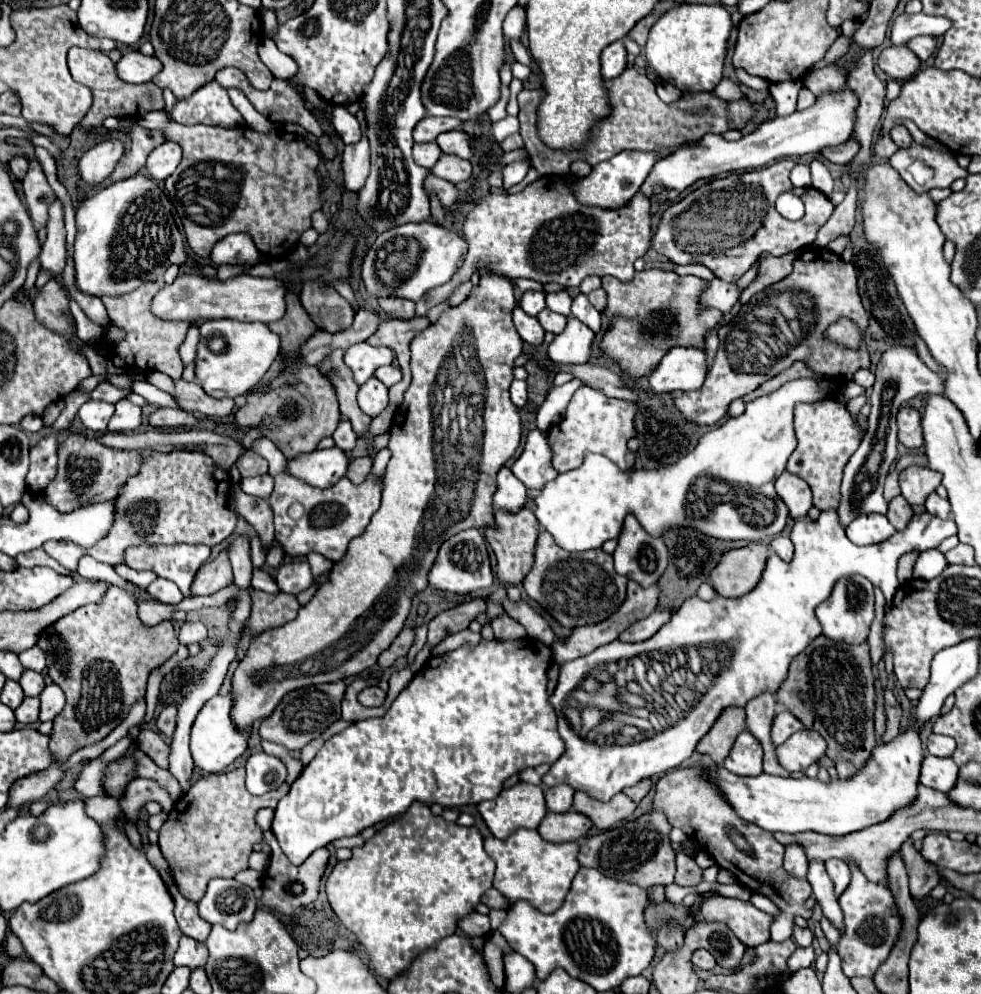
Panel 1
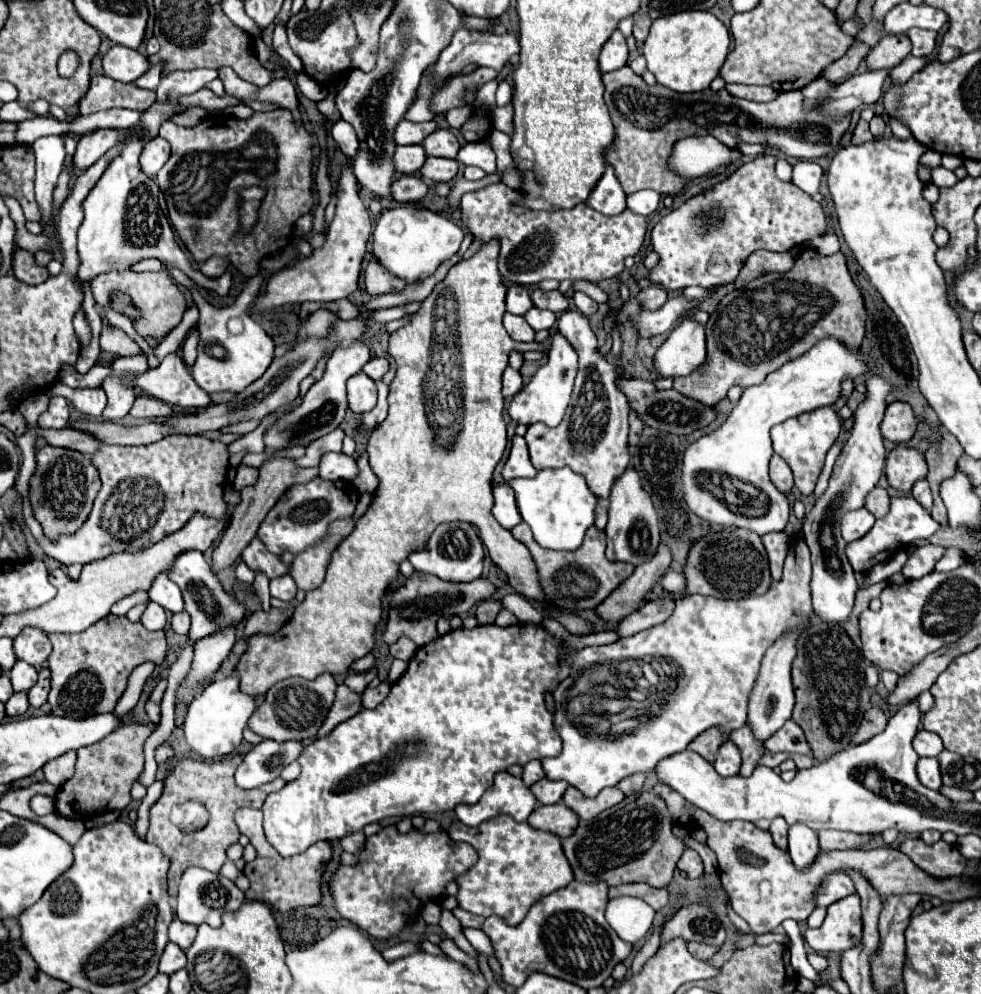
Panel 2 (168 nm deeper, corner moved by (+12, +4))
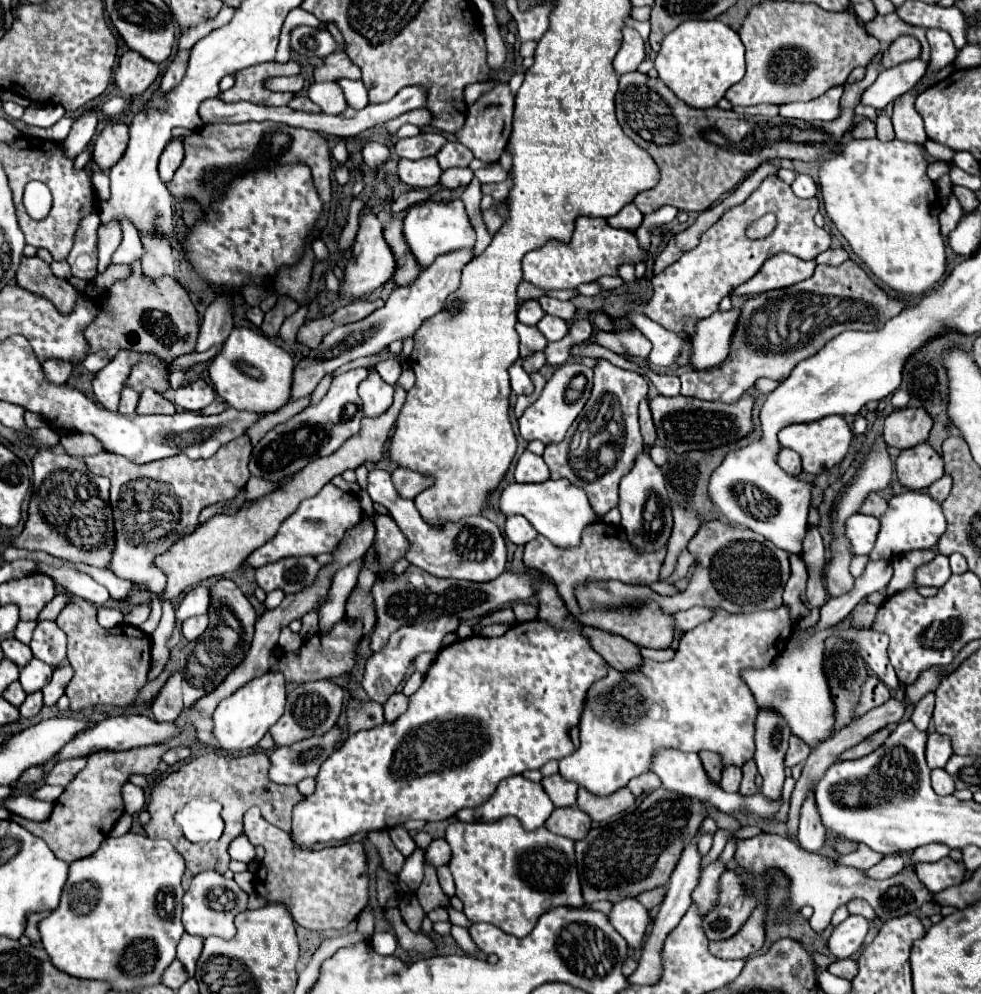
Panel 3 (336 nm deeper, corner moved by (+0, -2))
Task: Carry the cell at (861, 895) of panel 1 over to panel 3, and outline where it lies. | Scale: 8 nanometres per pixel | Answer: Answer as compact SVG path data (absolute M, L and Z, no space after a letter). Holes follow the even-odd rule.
M850 915L846 921L842 921L834 929L834 933L828 941L828 947L830 947L834 957L848 959L862 947L866 933L868 933L868 921L862 917Z

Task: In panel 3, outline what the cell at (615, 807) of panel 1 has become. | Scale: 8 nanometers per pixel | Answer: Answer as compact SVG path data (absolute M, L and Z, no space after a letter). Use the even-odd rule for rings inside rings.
M584 787L578 789L578 807L588 813L592 817L592 821L604 821L612 815L618 815L620 811L628 809L632 803L634 803L634 795L630 793L628 787L622 787L618 789L616 793L608 795L608 797L598 797L598 795L592 795L590 791L586 791Z

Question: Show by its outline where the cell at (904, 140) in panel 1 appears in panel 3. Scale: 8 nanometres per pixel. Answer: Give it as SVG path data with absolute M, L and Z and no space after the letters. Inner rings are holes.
M884 113L878 115L876 133L878 133L880 141L892 141L894 139L894 127L892 127L892 121L890 121L888 115L884 115Z

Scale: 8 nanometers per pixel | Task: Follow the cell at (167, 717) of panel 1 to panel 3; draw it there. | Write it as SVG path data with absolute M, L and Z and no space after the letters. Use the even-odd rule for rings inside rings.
M174 671L160 693L152 701L152 713L158 721L176 721L178 715L184 711L182 703L182 673Z

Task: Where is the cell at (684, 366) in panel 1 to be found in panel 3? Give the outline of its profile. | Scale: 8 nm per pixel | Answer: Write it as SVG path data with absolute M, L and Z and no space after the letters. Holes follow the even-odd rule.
M740 309L716 311L714 315L698 323L696 335L690 341L692 345L690 367L692 369L716 367L728 357L732 335L738 323L738 315L740 315Z

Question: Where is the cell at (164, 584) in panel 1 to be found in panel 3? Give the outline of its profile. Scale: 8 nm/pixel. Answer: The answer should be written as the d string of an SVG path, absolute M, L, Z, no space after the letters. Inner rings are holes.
M198 585L182 599L182 603L176 611L176 619L186 621L188 617L204 615L204 613L208 613L208 607L210 607L210 589L204 585Z

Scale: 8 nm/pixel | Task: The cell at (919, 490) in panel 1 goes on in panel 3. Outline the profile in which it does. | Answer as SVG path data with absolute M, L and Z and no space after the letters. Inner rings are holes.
M920 443L898 455L896 475L904 487L920 491L944 475L944 461L928 443Z

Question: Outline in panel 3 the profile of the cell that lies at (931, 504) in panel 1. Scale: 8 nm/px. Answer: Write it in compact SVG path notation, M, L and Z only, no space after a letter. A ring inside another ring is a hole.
M944 473L936 483L932 483L932 485L928 487L928 493L930 493L932 499L936 499L938 503L942 503L942 501L948 497L950 489L952 489L952 477Z

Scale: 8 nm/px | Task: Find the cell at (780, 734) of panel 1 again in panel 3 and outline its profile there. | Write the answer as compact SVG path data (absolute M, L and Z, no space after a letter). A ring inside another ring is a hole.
M790 737L790 749L786 753L786 767L794 767L798 763L806 763L810 755L810 749L806 749L806 743L802 743L802 739L798 737Z

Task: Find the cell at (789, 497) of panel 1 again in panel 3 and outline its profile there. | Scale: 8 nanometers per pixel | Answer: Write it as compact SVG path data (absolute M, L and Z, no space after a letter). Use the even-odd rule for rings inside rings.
M780 449L778 453L778 465L788 473L798 477L802 473L802 463L800 463L800 455L792 449Z

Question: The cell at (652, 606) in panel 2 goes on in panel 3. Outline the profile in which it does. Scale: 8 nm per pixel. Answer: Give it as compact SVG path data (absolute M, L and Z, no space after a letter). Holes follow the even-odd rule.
M692 607L692 609L688 609L688 611L676 613L674 617L676 617L676 627L678 627L680 631L690 631L690 629L694 629L696 625L712 619L712 615L714 615L714 609L708 609L708 607Z

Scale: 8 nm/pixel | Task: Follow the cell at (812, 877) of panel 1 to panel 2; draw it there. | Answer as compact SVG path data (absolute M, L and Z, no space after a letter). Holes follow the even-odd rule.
M792 825L788 831L788 853L796 869L808 869L818 857L818 835L804 825Z

